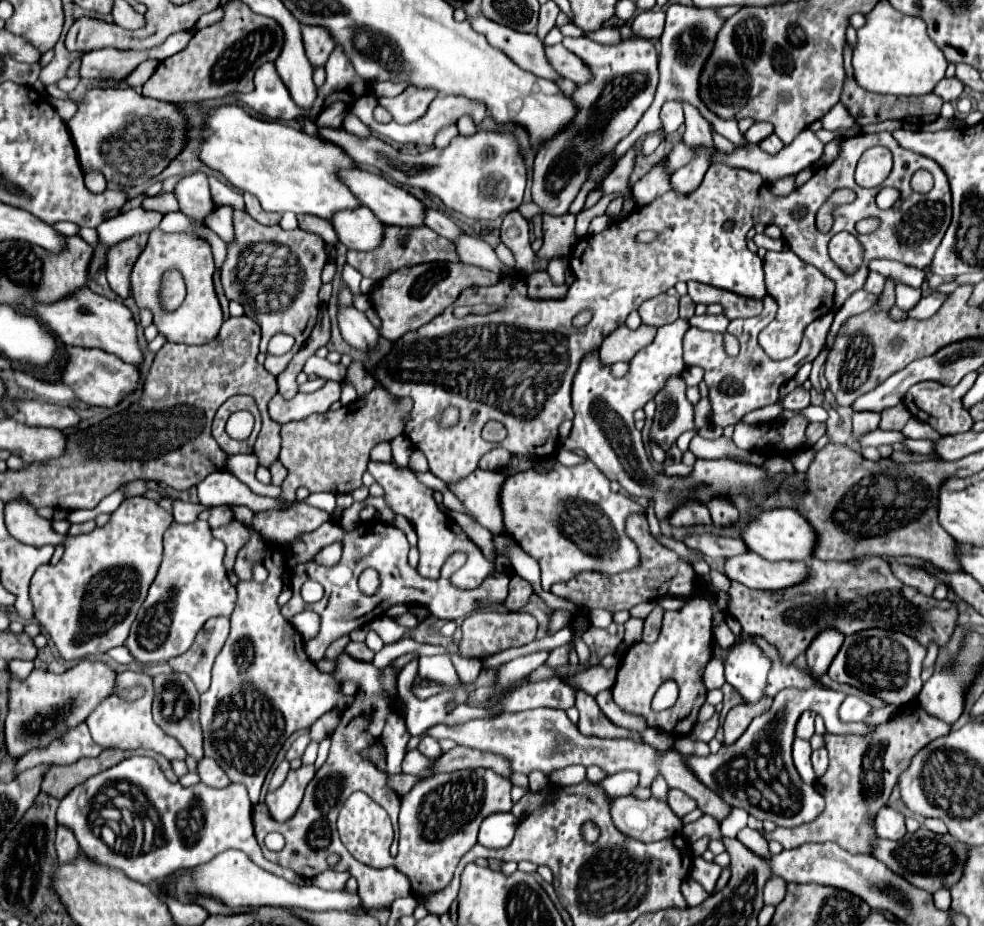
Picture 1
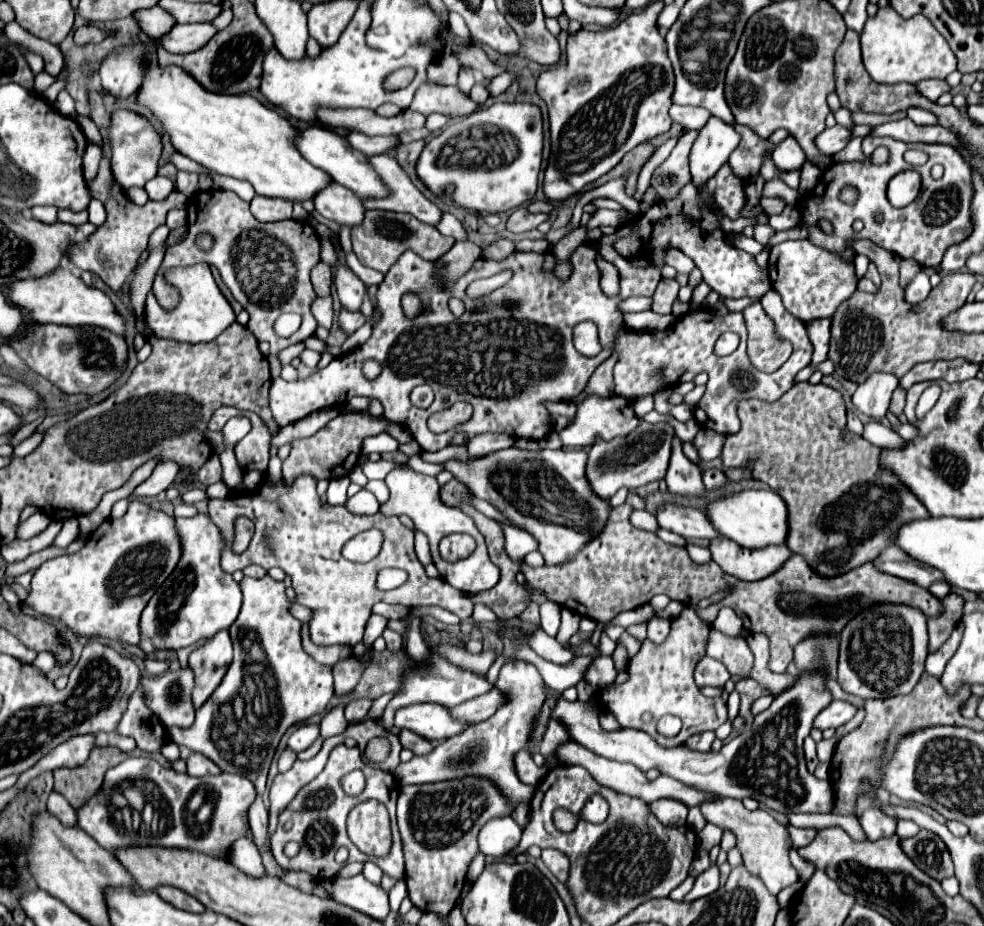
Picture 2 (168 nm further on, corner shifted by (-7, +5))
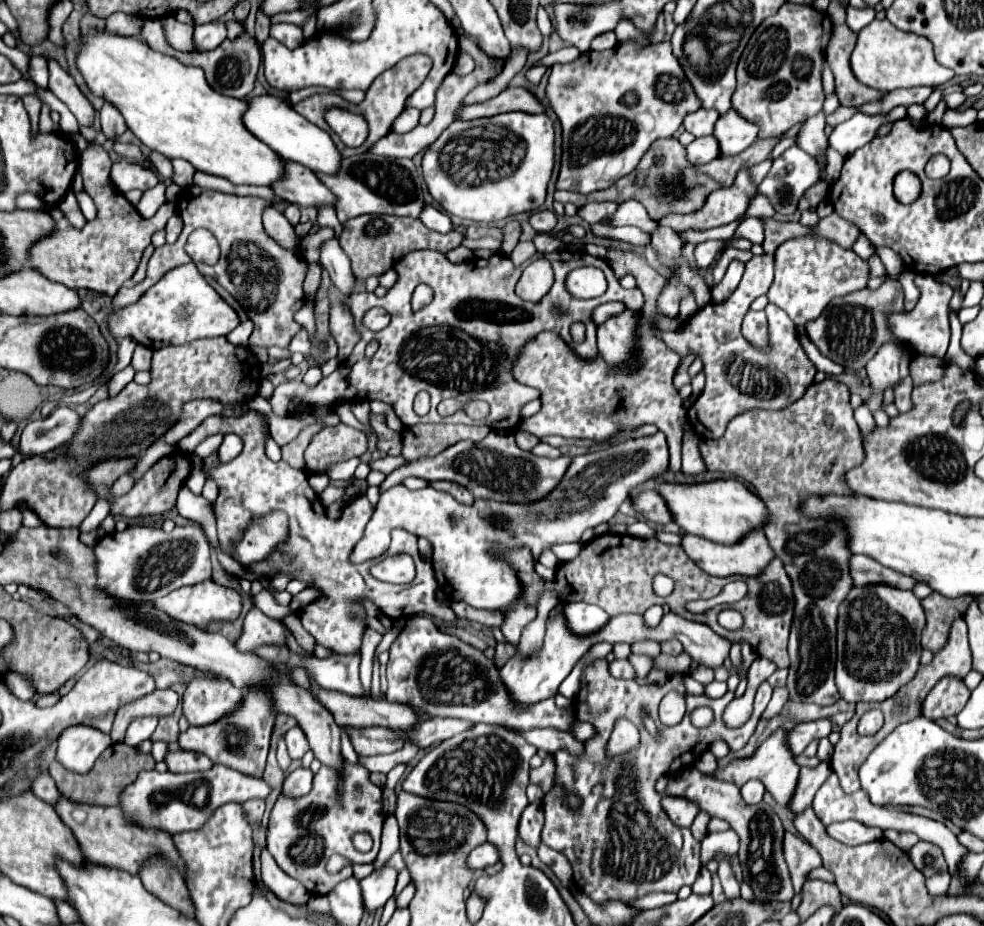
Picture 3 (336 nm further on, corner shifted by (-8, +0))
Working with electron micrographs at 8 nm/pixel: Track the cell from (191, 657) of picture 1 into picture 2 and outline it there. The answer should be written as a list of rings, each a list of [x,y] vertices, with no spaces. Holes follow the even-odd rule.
[[[227,630],[215,634],[205,646],[197,648],[189,656],[189,666],[193,668],[193,676],[195,676],[195,686],[193,686],[195,708],[205,704],[205,700],[209,700],[209,696],[215,692],[217,684],[221,684],[231,664],[231,658],[233,658],[233,650]]]

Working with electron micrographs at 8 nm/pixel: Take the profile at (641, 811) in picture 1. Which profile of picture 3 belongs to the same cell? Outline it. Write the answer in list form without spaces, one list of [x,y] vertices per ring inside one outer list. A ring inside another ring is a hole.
[[[662,797],[662,809],[666,811],[668,819],[676,827],[690,827],[694,817],[698,815],[698,807],[692,801],[682,801],[680,797]]]

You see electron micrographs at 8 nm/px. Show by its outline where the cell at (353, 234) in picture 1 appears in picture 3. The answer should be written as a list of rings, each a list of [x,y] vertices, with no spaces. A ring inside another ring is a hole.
[[[286,161],[286,181],[282,181],[282,185],[274,185],[274,193],[284,197],[288,203],[314,209],[326,205],[336,207],[338,201],[314,171],[292,161]]]

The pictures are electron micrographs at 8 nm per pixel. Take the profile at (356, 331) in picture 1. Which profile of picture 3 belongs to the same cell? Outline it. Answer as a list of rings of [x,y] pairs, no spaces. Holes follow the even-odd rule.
[[[330,239],[322,245],[320,265],[330,273],[330,279],[342,297],[350,297],[354,293],[356,277],[350,267],[350,259],[338,245],[338,239]]]

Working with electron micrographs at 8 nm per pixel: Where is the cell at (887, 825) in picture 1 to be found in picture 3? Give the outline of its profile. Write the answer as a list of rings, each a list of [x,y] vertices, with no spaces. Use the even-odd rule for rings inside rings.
[[[842,821],[826,827],[830,837],[836,837],[844,845],[862,845],[870,841],[878,841],[884,837],[884,831],[878,827],[862,825],[860,821]]]

